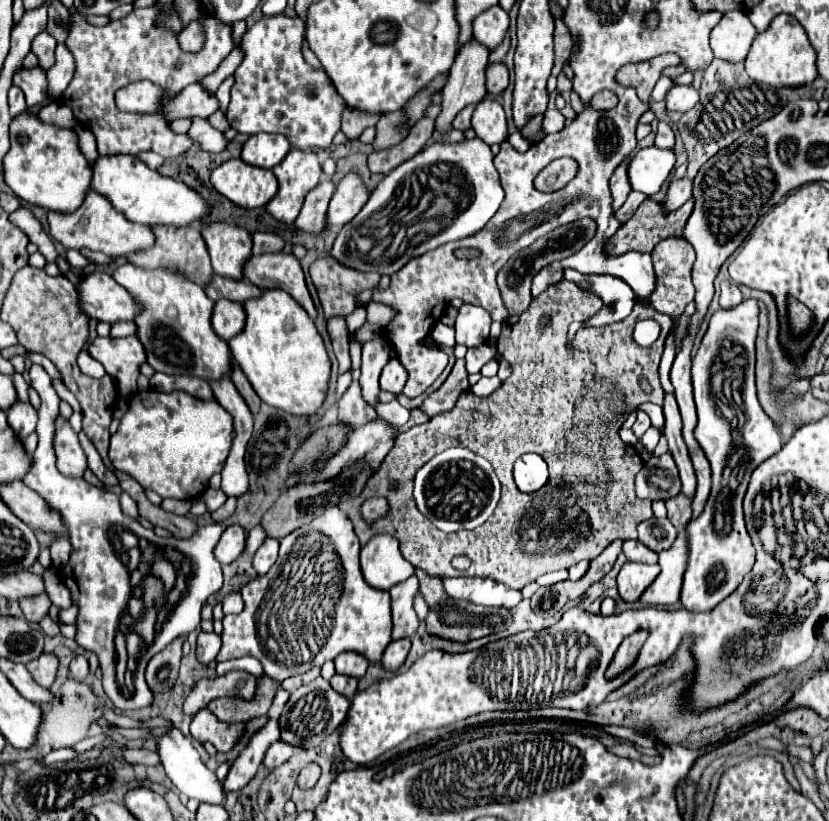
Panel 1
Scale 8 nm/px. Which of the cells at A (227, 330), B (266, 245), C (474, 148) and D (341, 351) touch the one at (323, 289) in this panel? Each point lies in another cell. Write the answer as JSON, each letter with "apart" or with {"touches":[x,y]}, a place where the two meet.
{"A":"apart","B":"apart","C":{"touches":[353,267]},"D":{"touches":[337,315]}}

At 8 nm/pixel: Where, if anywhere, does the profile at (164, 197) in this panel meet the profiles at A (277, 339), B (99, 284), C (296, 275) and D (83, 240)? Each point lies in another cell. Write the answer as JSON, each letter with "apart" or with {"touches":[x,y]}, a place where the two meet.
{"A":"apart","B":"apart","C":"apart","D":{"touches":[119,209]}}

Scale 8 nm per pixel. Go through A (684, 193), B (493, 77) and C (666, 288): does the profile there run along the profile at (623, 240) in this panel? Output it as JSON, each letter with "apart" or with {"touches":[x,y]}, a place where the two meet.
{"A":{"touches":[675,209]},"B":"apart","C":{"touches":[664,239]}}

